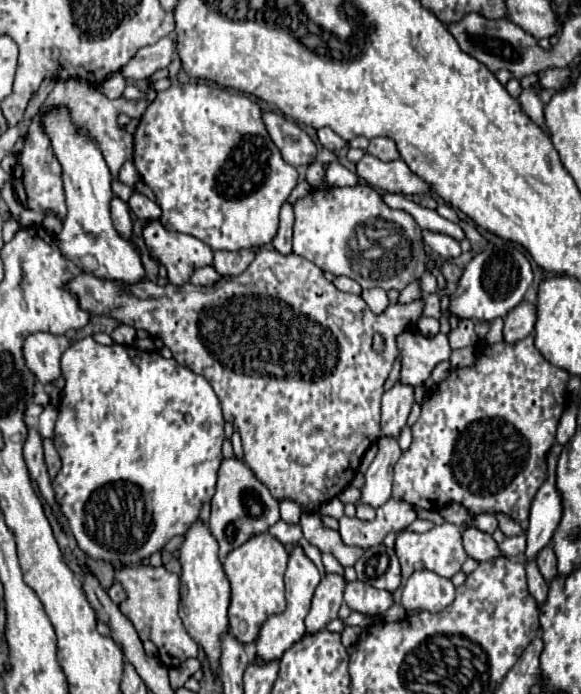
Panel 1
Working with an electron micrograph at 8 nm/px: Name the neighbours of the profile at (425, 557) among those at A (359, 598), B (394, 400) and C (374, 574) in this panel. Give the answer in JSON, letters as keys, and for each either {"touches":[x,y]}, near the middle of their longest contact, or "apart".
{"A":"apart","B":"apart","C":{"touches":[399,564]}}

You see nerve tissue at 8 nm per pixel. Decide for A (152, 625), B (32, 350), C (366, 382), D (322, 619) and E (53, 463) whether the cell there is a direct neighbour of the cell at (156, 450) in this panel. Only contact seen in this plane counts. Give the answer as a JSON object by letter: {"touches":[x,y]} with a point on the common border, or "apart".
{"A":{"touches":[130,565]},"B":{"touches":[61,357]},"C":{"touches":[207,382]},"D":"apart","E":{"touches":[59,458]}}

